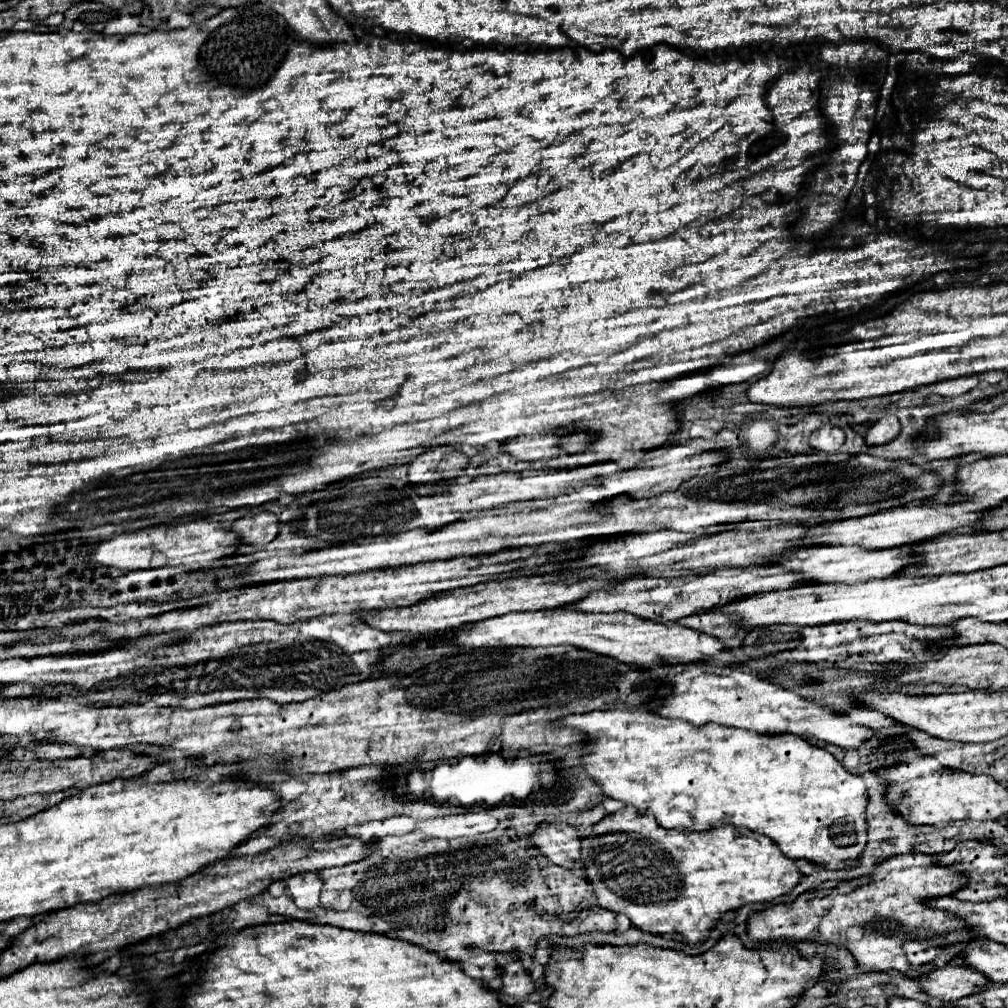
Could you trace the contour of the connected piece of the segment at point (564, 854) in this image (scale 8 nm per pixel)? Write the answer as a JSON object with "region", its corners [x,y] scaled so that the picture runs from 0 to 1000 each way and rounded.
{"region":[[[537,816],[525,834],[551,858],[563,862],[576,862],[574,856],[574,832],[576,826],[561,816]]]}

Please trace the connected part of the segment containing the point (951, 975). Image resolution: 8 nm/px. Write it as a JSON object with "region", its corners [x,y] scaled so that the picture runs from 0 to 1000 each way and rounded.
{"region":[[[938,957],[934,961],[912,967],[908,973],[922,989],[932,989],[938,993],[963,987],[981,975],[975,965],[957,957]]]}

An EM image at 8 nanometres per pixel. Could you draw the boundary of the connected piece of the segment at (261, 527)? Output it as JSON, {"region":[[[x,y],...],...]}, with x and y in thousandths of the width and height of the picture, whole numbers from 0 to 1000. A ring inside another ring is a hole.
{"region":[[[257,509],[251,513],[235,515],[229,525],[241,533],[241,539],[251,543],[261,543],[269,539],[277,529],[275,513],[269,509]]]}

